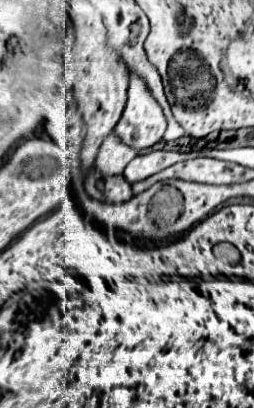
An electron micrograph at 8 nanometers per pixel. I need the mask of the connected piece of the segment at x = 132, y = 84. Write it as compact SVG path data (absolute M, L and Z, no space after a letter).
M133 76L129 80L127 106L123 110L119 124L115 126L117 138L123 144L131 146L133 150L141 152L157 144L163 138L165 128L167 128L167 122L159 104L149 94L145 82Z

